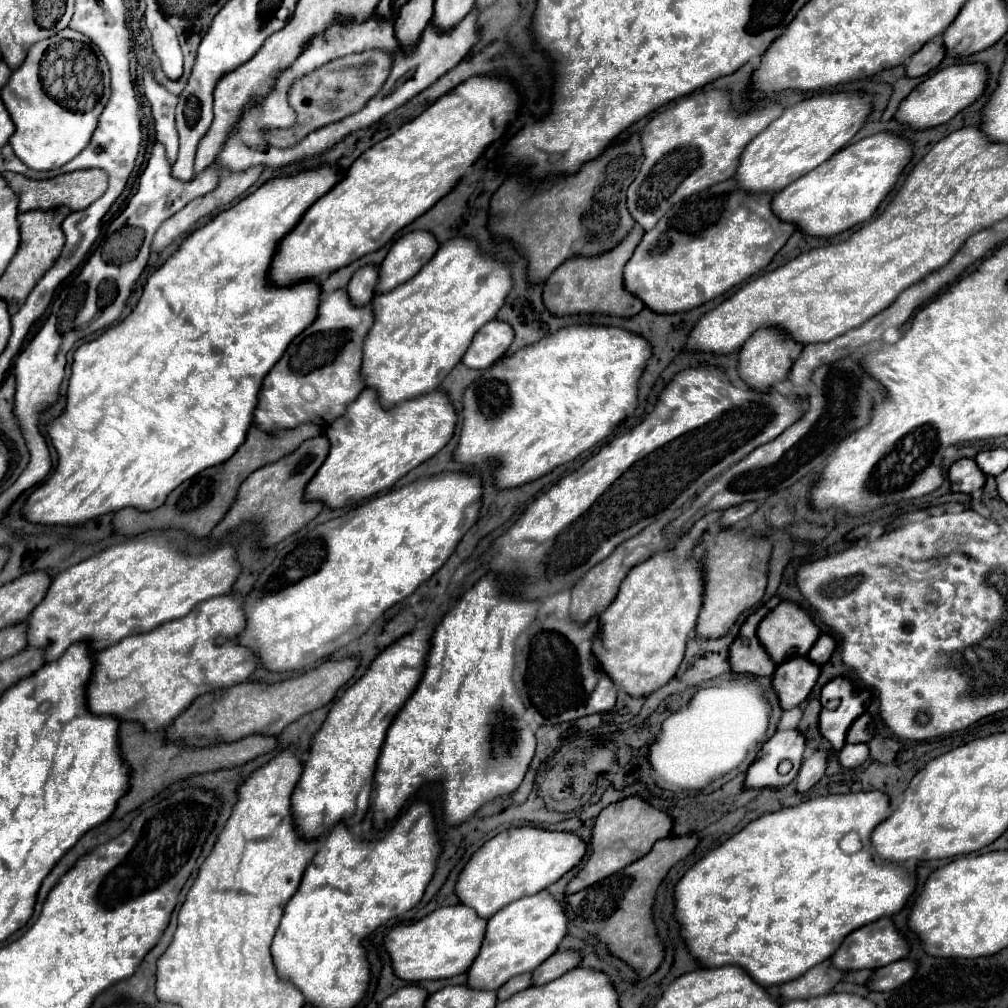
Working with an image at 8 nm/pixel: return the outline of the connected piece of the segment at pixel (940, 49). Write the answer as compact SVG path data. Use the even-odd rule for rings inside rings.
M940 39L926 43L916 55L912 55L910 63L906 65L906 75L908 77L922 77L922 75L930 73L944 59L944 53L946 51L944 51L944 45L940 43Z

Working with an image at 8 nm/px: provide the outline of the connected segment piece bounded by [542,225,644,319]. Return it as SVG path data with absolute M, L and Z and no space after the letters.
M636 225L630 239L622 243L622 247L610 251L610 255L600 255L598 259L582 259L574 257L562 263L544 285L544 305L554 317L566 317L566 315L612 315L612 317L634 317L644 309L644 303L630 293L626 293L622 283L624 265L632 257L636 245L640 243L644 231Z

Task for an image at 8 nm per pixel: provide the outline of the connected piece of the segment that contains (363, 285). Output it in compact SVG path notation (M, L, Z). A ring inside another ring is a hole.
M374 265L360 267L346 287L350 303L356 305L356 307L368 305L374 297L376 283L378 283L378 267L374 267Z

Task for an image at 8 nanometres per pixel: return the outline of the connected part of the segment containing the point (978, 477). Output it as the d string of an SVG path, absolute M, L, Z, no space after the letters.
M958 459L948 469L952 491L972 493L984 485L984 473L978 469L974 459Z

